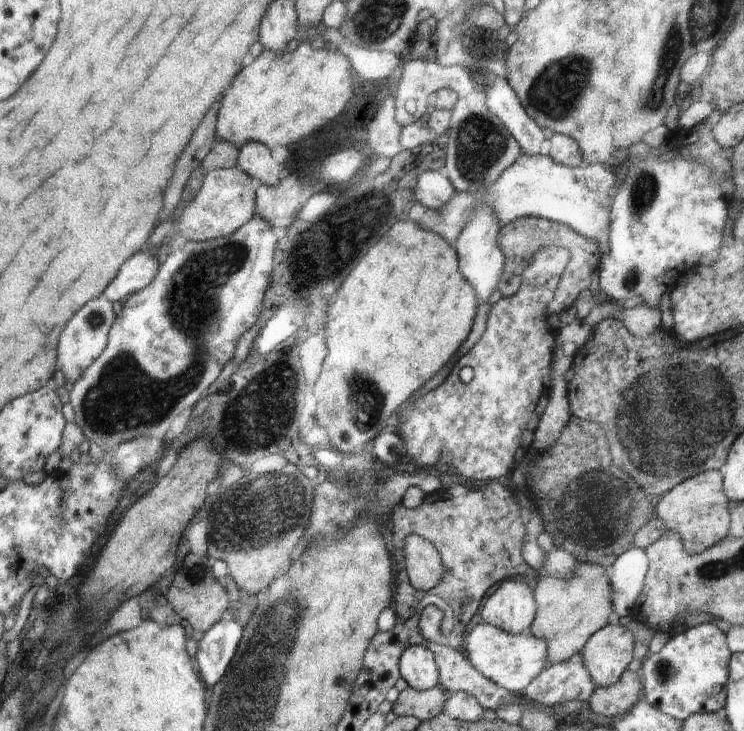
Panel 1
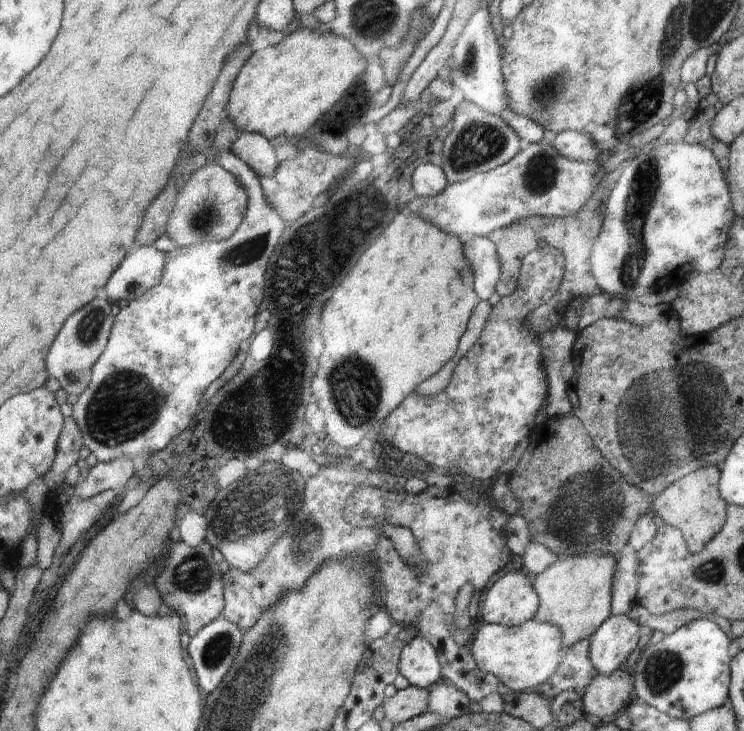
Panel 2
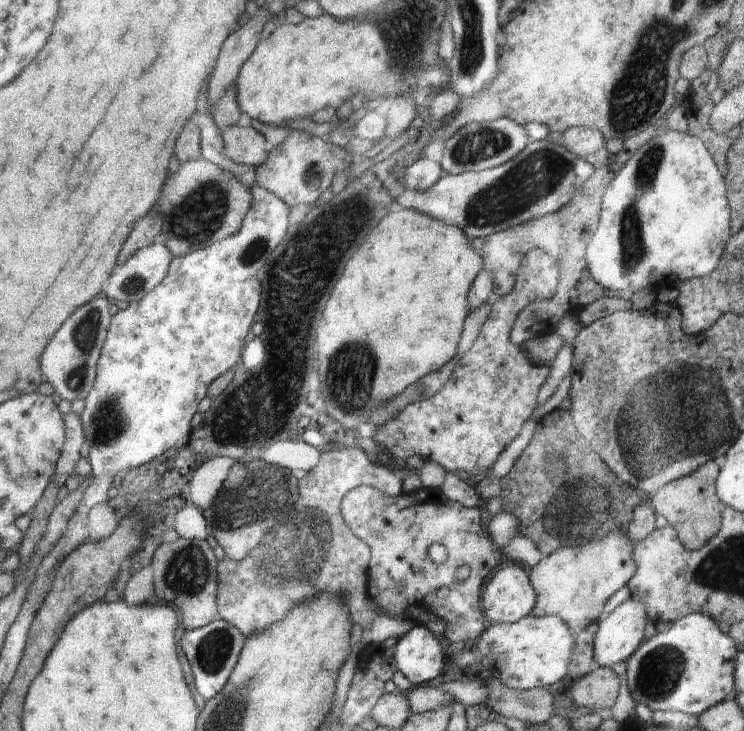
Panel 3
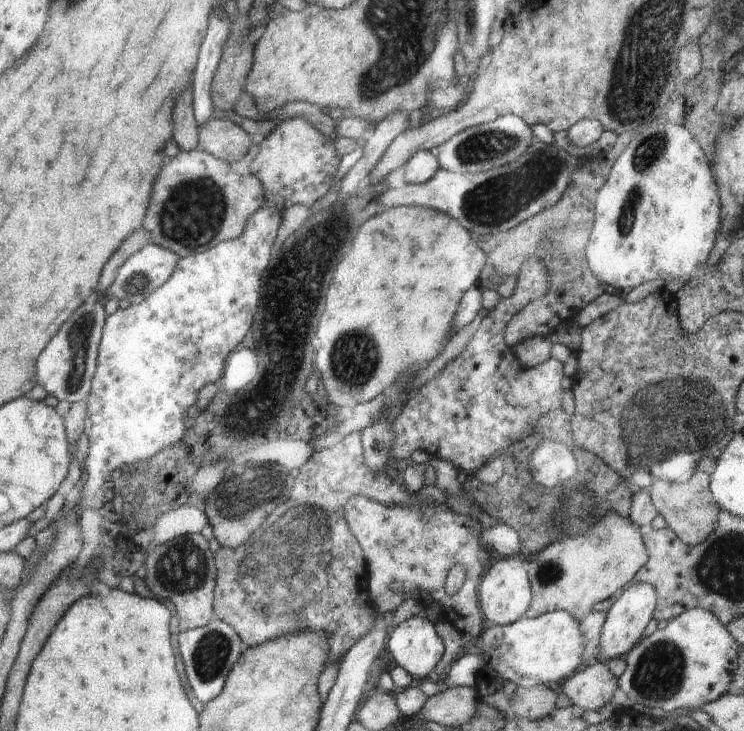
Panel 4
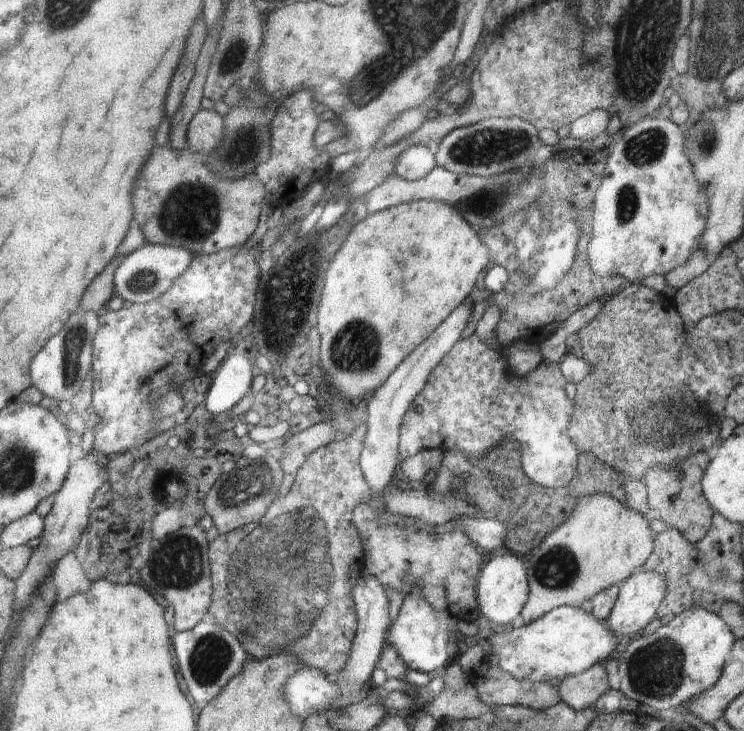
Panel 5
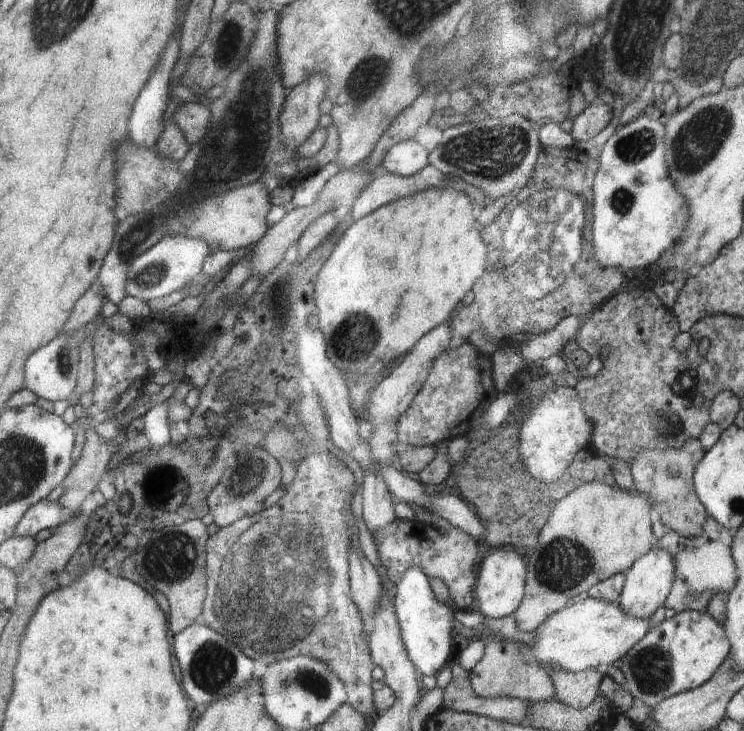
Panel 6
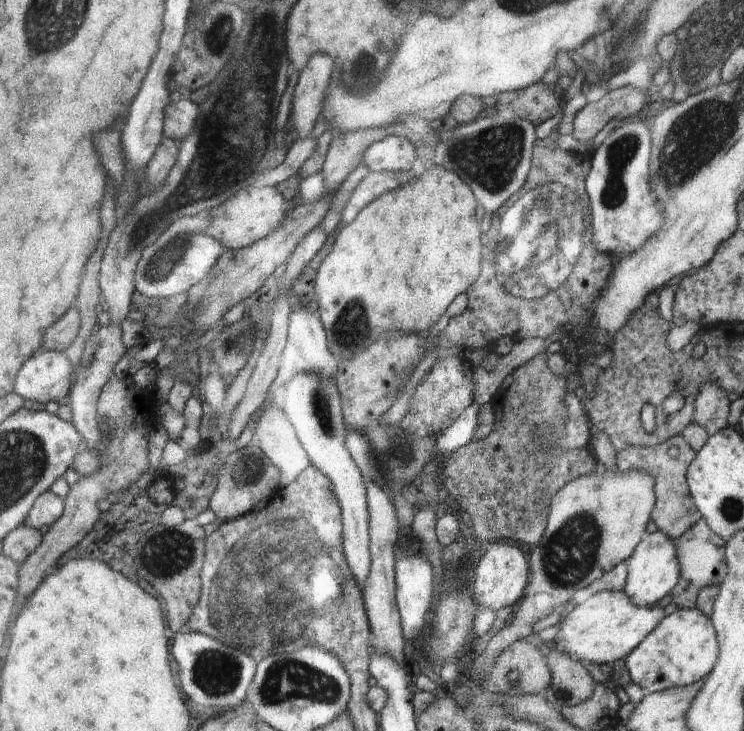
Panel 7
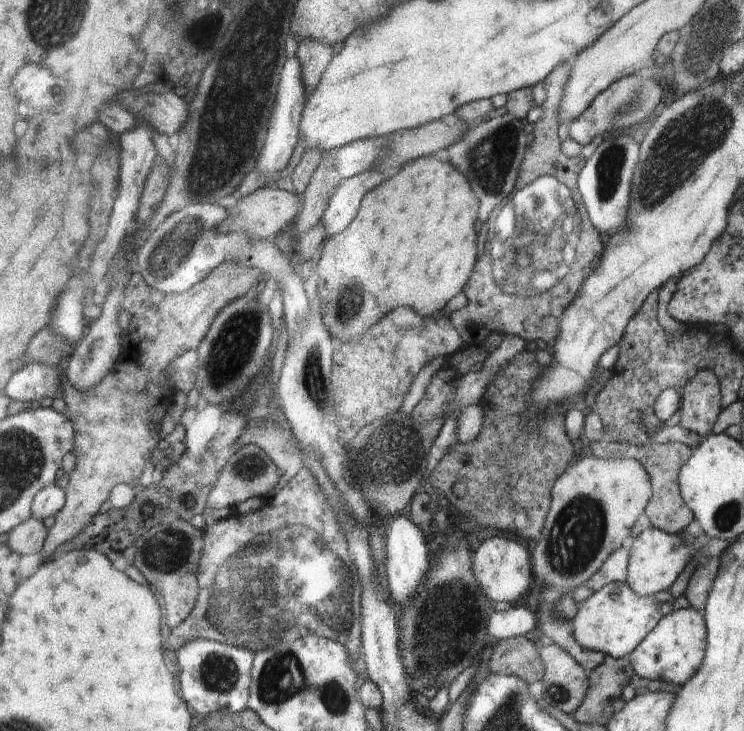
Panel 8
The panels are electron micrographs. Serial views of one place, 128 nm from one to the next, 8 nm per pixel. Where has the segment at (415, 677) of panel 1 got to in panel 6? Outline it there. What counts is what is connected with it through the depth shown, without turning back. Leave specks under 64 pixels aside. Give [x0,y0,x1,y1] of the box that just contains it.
[395,569,455,676]

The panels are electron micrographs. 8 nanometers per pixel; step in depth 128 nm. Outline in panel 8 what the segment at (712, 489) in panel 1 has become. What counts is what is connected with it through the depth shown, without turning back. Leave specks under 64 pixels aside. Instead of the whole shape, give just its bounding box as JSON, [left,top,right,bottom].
[586,439,695,534]

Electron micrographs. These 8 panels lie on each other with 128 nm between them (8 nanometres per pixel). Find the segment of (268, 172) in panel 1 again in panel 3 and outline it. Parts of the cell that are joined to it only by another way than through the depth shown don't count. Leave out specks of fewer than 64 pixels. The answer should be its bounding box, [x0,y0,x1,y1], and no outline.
[223,127,269,166]

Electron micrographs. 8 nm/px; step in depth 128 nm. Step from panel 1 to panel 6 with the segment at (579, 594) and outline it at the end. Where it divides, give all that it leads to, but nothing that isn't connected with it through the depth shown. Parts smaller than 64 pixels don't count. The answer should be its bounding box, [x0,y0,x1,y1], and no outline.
[513,482,652,632]

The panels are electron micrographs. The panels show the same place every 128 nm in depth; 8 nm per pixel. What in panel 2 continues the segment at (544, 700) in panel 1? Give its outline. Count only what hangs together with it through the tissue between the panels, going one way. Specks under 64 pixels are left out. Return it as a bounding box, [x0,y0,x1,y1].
[536,639,597,701]

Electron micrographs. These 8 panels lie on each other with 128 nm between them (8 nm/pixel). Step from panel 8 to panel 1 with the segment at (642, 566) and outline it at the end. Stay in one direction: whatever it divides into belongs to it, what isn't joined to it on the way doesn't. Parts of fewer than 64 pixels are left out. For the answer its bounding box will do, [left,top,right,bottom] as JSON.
[583,622,634,686]

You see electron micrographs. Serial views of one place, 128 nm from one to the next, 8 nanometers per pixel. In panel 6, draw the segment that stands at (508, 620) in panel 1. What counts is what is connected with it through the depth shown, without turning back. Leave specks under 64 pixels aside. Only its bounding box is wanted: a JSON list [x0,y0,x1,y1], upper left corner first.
[475,550,526,619]

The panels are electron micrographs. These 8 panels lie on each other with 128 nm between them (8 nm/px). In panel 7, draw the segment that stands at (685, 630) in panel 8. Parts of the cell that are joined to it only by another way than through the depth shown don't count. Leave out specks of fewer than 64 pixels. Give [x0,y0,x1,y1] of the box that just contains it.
[625,609,719,694]

